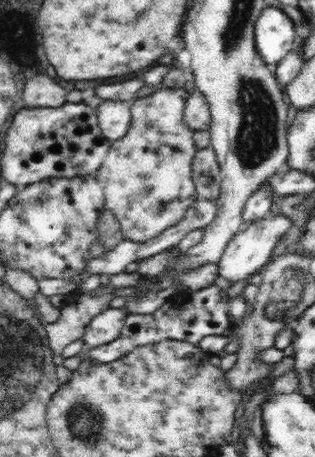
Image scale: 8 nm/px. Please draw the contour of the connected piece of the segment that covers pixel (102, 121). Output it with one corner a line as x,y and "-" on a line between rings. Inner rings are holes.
103,100
95,107
102,133
114,141
126,135
131,122
131,102

